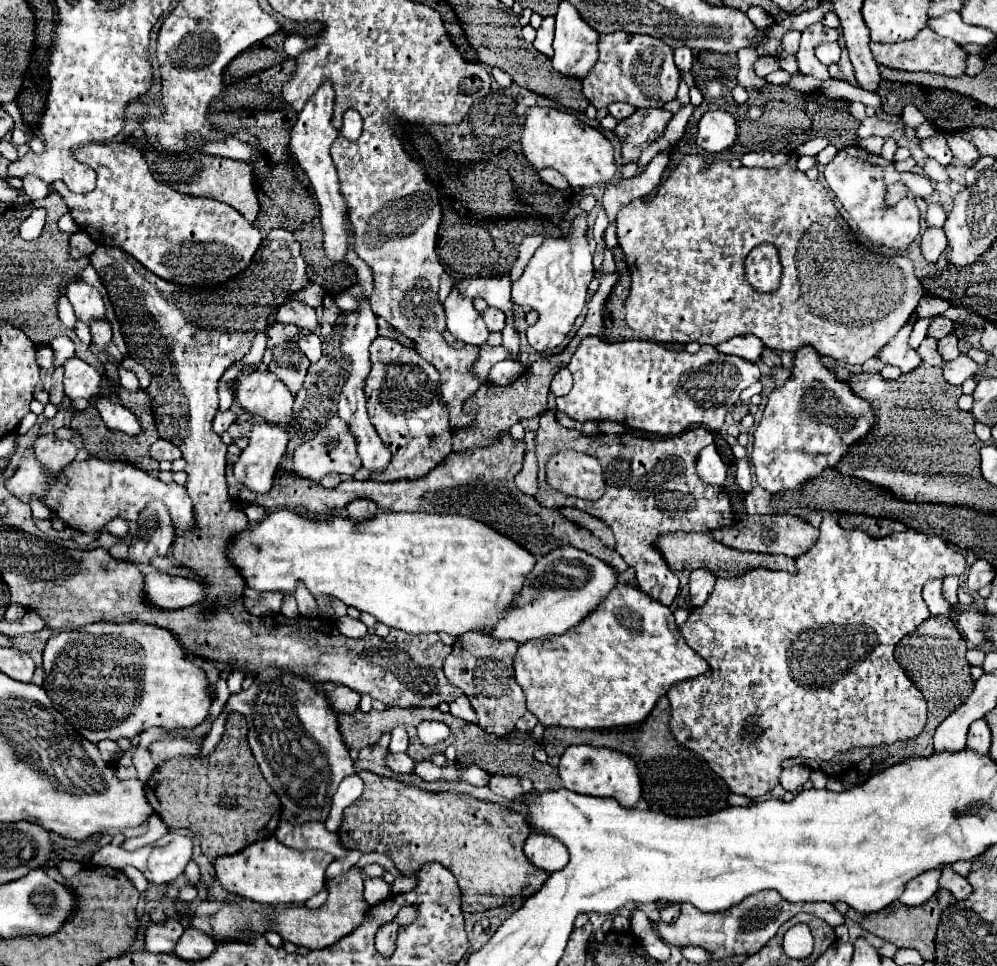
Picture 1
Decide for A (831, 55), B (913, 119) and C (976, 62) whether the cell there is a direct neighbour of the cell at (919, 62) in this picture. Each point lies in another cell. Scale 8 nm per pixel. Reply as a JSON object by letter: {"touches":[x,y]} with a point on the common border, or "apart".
{"A":"apart","B":"apart","C":{"touches":[965,63]}}

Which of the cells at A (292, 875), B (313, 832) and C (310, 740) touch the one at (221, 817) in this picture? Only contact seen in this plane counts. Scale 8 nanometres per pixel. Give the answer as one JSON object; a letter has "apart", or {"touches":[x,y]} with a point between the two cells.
{"A":{"touches":[243,848]},"B":{"touches":[277,827]},"C":{"touches":[258,763]}}

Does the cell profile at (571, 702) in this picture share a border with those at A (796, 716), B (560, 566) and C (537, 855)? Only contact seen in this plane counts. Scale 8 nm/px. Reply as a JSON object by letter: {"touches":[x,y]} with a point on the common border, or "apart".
{"A":{"touches":[696,653]},"B":{"touches":[576,624]},"C":"apart"}

